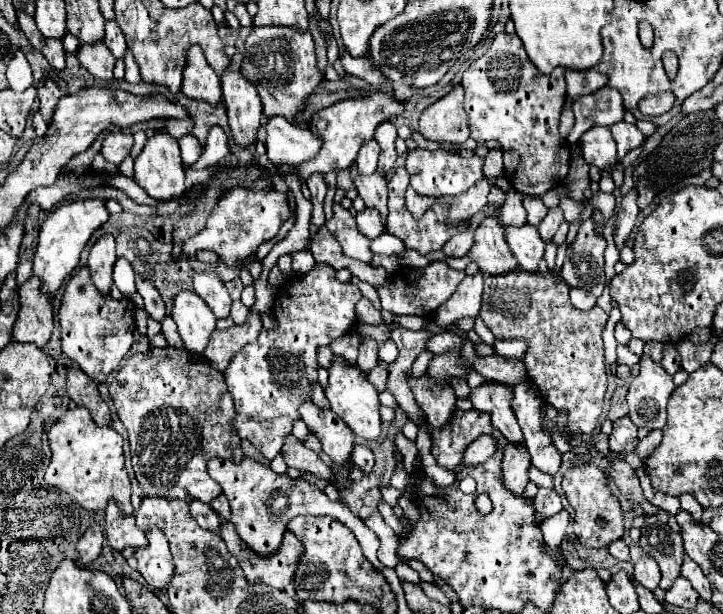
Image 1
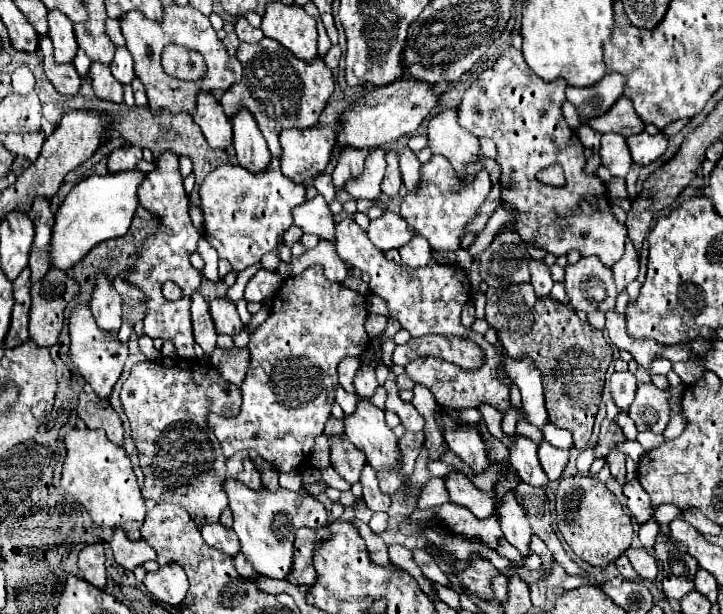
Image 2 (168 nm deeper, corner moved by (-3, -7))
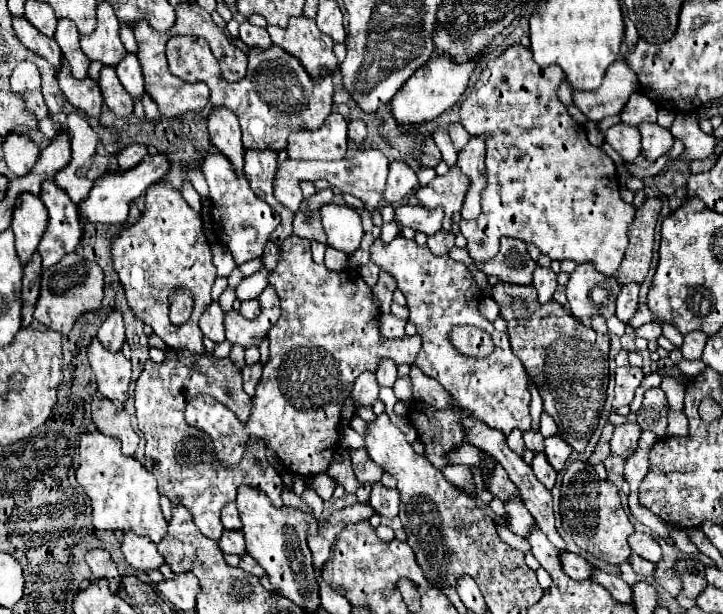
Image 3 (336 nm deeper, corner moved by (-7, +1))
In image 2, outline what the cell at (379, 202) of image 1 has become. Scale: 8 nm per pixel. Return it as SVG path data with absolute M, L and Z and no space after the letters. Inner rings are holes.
M347 146L345 150L341 150L337 168L333 172L333 182L335 188L341 188L349 178L357 178L363 170L363 160L367 158L369 150L353 150L351 146Z

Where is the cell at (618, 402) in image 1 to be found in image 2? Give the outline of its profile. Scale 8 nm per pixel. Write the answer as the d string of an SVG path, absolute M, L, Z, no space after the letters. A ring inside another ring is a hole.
M603 420L601 422L601 432L599 432L599 442L597 442L597 446L593 448L595 450L595 458L605 458L611 450L613 450L613 446L617 444L617 442L625 442L627 438L625 438L625 434L621 432L621 428L615 424L615 420Z

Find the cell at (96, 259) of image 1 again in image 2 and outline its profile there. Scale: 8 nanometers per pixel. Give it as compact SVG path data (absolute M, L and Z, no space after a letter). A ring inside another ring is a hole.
M101 274L91 300L91 314L105 332L119 332L121 328L121 296L113 284Z

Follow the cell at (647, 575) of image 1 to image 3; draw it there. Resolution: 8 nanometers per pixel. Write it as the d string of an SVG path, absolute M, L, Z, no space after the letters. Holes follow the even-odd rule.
M635 532L633 536L629 536L629 546L635 554L639 554L641 558L645 558L653 564L657 564L661 560L661 546L651 534Z

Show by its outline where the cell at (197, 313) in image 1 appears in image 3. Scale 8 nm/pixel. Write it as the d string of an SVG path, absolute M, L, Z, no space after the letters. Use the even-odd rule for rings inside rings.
M213 300L213 302L205 308L205 312L203 312L201 320L199 320L201 332L203 332L209 340L213 340L213 342L223 342L223 340L225 340L223 316L225 316L225 312L221 310L219 302Z

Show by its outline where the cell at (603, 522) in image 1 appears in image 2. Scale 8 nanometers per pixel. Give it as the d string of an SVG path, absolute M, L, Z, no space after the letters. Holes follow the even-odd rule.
M571 476L561 478L555 492L557 500L557 528L563 534L571 550L591 566L605 568L615 562L625 548L631 546L633 524L619 500L607 490L607 486L595 476Z

